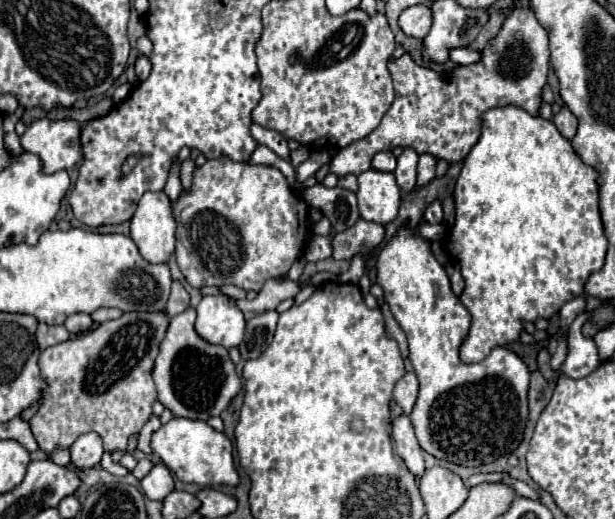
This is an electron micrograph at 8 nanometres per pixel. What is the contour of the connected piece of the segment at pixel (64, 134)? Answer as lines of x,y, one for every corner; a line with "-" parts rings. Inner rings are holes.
33,121
21,135
21,147
41,159
45,173
71,169
81,159
79,123
75,121

